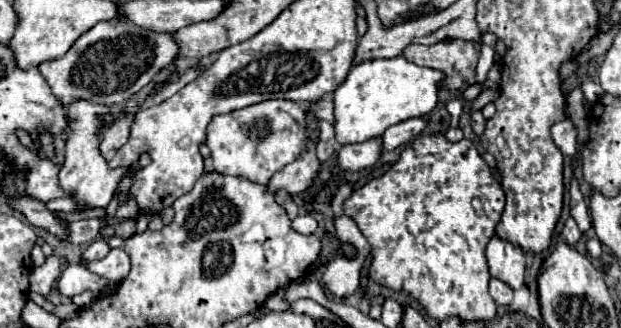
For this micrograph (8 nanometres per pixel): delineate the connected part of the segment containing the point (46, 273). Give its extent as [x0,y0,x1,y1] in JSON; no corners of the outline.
[29,255,61,295]

